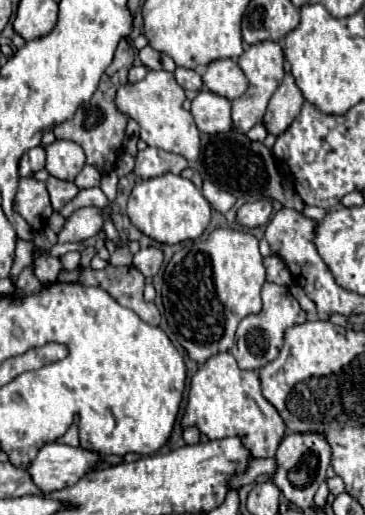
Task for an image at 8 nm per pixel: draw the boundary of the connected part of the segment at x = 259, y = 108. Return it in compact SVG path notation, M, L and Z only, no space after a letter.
M277 42L253 44L239 56L239 66L241 66L241 70L245 72L245 76L249 80L249 88L247 88L247 92L243 96L233 100L233 126L239 132L247 134L255 124L263 122L267 104L269 104L273 92L277 90L277 86L283 80L283 74L285 74L283 72L283 50L281 50L281 46Z

